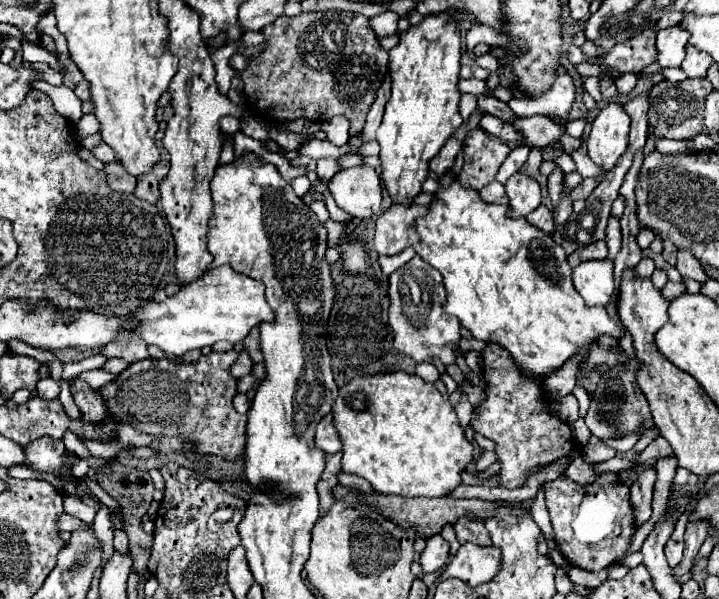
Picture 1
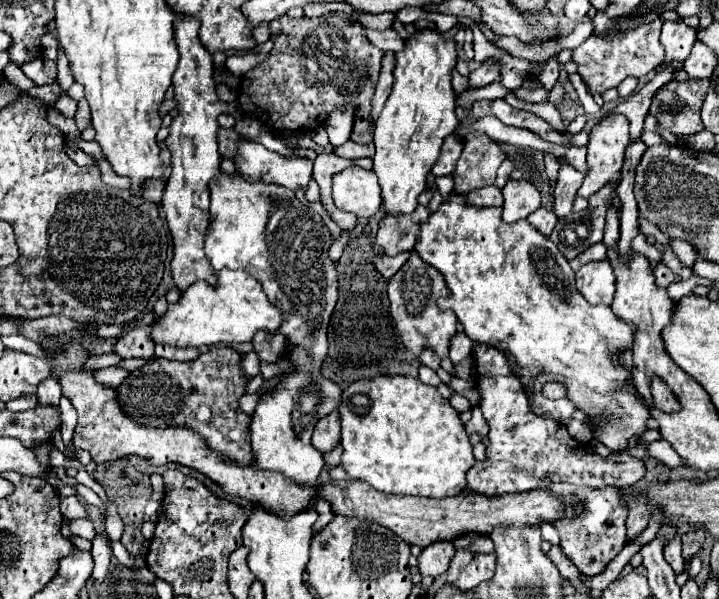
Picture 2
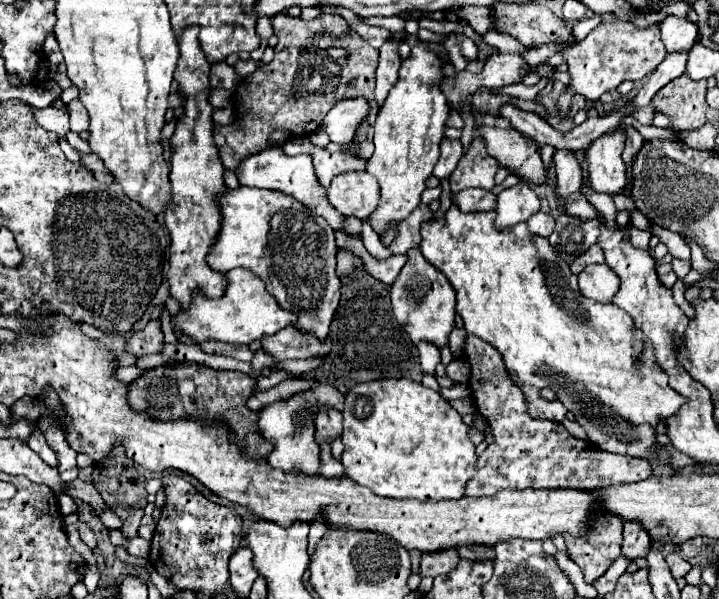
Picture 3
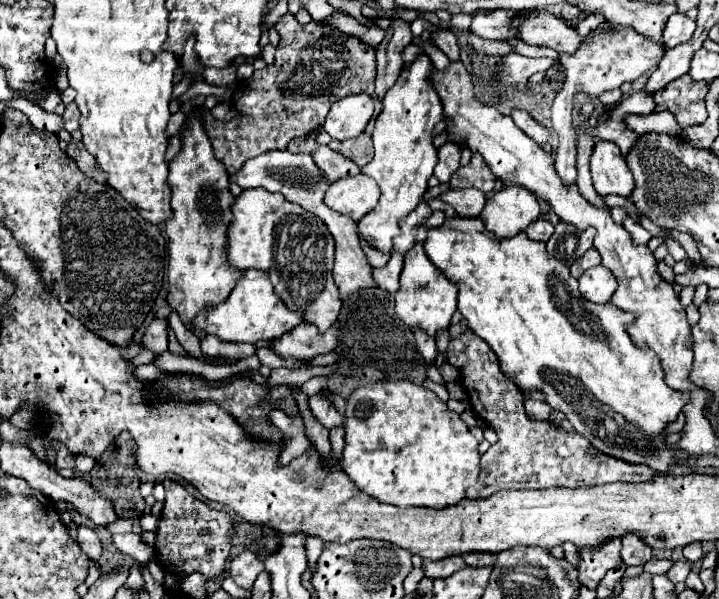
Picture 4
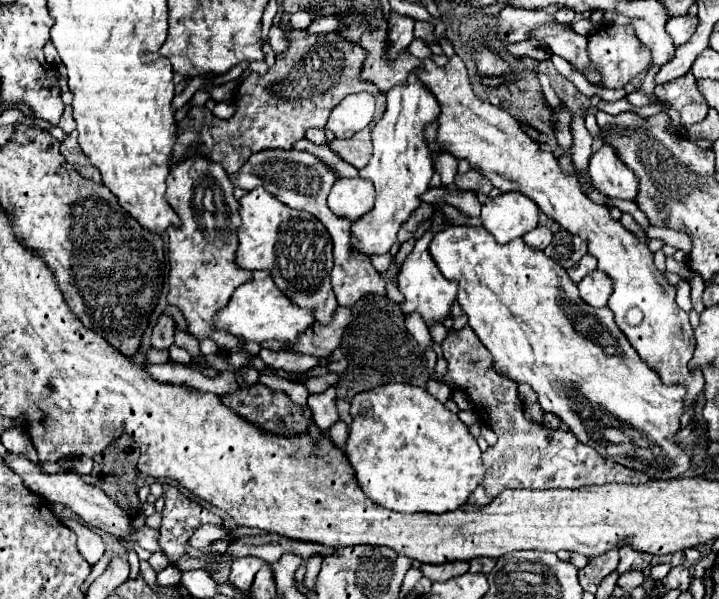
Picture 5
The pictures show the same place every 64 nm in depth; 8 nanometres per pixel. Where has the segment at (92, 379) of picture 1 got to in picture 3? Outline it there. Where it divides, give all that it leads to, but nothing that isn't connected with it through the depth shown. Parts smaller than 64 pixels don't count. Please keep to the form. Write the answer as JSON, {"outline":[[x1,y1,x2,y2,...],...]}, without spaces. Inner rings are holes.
{"outline":[[120,366,118,368,118,374,114,374,118,380,122,380,122,382,132,382,134,378,138,378,142,374,142,370,138,370,138,368,134,368,134,366]]}

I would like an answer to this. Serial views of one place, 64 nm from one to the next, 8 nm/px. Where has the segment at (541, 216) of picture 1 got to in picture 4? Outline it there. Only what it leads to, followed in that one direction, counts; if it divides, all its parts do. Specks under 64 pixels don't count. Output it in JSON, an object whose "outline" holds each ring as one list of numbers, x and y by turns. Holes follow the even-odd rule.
{"outline":[[538,218,538,220,534,220,534,222,526,228,526,232,528,232,528,236,530,236,532,240,546,242,546,240,552,236,554,226,552,226,550,220,542,220,542,218]]}

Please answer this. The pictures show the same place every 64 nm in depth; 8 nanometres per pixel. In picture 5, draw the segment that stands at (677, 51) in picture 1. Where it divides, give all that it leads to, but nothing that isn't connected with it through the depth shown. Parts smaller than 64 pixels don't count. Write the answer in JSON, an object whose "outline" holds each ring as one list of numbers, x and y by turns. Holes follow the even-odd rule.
{"outline":[[672,16,666,24,666,32,672,36,674,44,680,46,684,44,696,30,696,24,698,24,698,18,696,16]]}

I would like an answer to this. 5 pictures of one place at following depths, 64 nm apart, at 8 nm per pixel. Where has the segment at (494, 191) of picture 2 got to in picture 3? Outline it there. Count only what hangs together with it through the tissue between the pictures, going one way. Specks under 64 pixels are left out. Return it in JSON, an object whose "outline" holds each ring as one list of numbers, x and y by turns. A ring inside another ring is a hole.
{"outline":[[462,190,452,194,452,202,462,212,482,212,482,210,494,210,496,206,496,194,492,190]]}

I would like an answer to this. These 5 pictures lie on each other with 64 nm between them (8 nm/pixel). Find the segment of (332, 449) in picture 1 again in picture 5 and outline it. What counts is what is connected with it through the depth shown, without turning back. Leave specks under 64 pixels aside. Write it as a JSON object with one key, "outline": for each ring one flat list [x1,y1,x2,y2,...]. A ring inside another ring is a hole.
{"outline":[[332,386,326,392,310,394,308,396,308,408,312,410,314,422,324,432,328,432,328,428,340,420,338,410,336,410,336,390]]}

